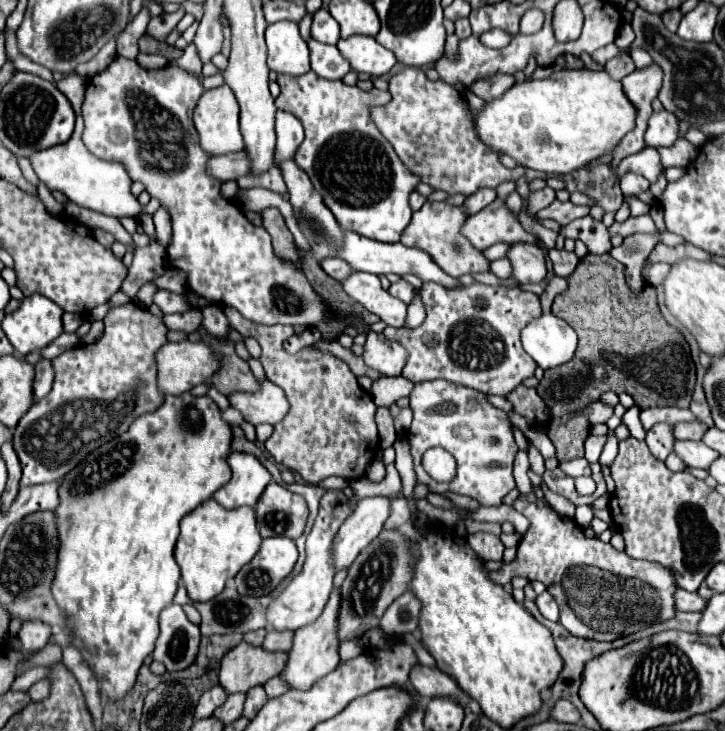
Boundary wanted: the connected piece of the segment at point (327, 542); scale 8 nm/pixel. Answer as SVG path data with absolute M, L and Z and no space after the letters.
M326 490L324 492L324 496L320 500L320 512L318 512L314 526L312 526L312 532L308 534L308 540L306 540L304 568L298 576L292 578L292 582L286 586L286 590L268 606L266 618L268 618L270 628L298 630L322 614L322 610L328 602L330 590L332 590L334 574L336 574L334 560L332 560L332 542L334 542L334 536L336 536L340 524L350 516L350 512L352 512L352 504L344 496L342 490Z

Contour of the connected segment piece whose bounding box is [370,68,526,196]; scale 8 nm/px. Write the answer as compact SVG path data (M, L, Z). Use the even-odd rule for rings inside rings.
M404 68L390 78L388 86L392 100L386 106L372 106L370 118L376 124L376 128L384 134L384 138L392 144L392 148L408 166L408 170L418 174L422 182L434 186L436 190L446 190L448 194L462 192L464 196L470 196L478 188L496 188L504 180L518 180L525 174L525 167L517 166L514 170L508 170L506 166L502 166L496 152L478 138L466 100L450 84L442 80L428 80L420 68Z

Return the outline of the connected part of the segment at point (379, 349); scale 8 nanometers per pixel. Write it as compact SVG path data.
M376 332L368 334L364 346L364 362L370 368L382 372L384 376L400 376L406 360L408 360L408 352L400 342L388 340L384 334L376 334Z

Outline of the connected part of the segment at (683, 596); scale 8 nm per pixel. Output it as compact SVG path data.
M678 588L676 590L676 608L680 612L702 612L706 608L706 602L696 592L686 592Z

